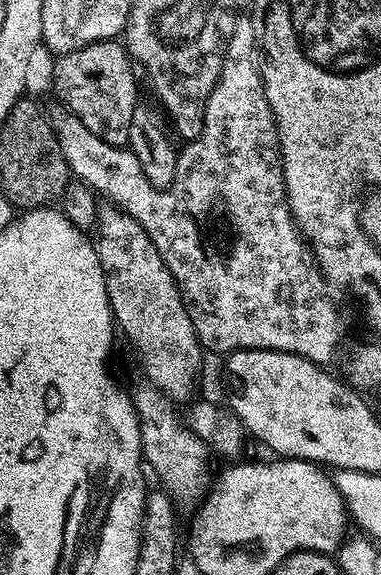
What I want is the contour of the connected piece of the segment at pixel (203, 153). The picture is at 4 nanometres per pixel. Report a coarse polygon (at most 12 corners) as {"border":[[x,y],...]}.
{"border":[[258,60],[153,187],[48,108],[70,172],[146,230],[206,352],[337,347]]}

